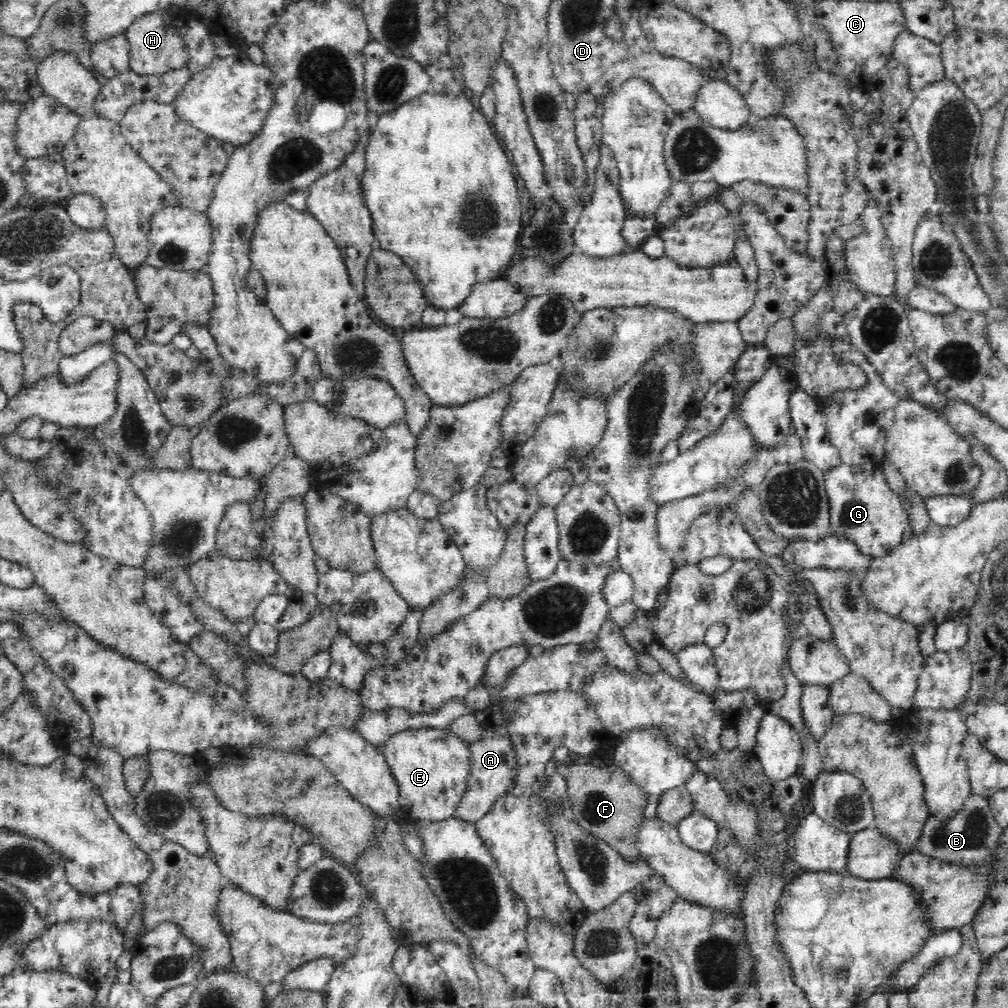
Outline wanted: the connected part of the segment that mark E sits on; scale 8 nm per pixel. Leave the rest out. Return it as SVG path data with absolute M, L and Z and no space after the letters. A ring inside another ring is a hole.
M428 726L396 732L380 750L398 785L401 810L416 821L439 821L455 814L470 773L466 742L447 729Z

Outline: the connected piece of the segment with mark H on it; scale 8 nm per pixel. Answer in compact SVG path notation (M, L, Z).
M167 9L149 12L136 17L127 28L130 44L130 69L138 75L164 74L169 70L176 70L187 65L190 52L185 38L176 29L177 15Z

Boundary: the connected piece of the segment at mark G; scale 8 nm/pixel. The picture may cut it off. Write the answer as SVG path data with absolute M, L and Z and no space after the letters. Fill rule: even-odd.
M842 463L824 474L826 492L830 503L831 532L858 543L864 553L873 554L874 558L884 556L894 547L900 545L904 530L910 527L906 507L902 505L899 494L894 493L888 487L884 476L886 474L882 472L882 469L872 463L862 463L856 466Z

